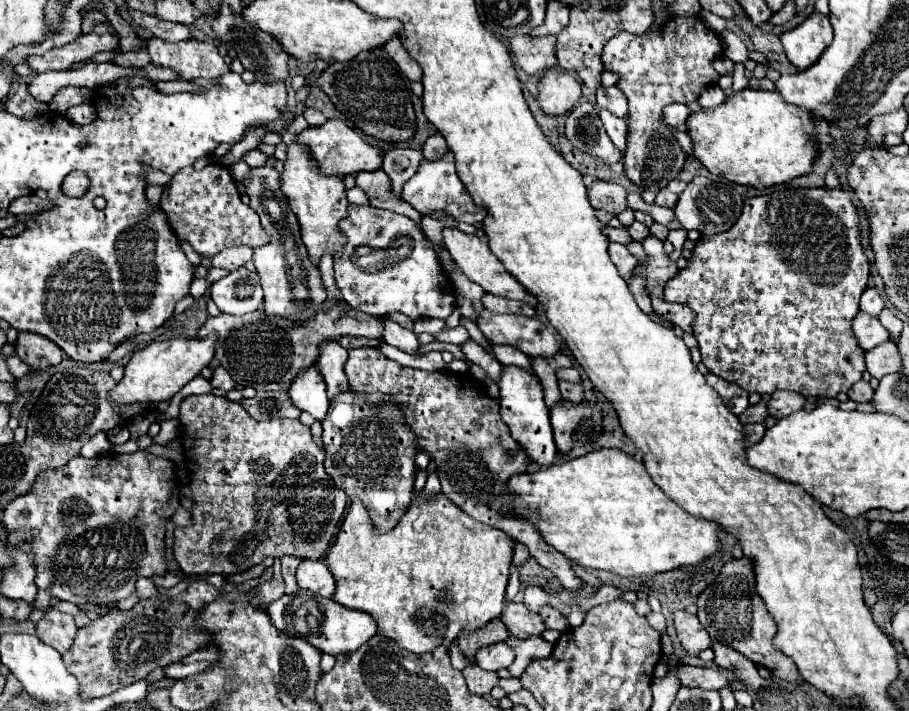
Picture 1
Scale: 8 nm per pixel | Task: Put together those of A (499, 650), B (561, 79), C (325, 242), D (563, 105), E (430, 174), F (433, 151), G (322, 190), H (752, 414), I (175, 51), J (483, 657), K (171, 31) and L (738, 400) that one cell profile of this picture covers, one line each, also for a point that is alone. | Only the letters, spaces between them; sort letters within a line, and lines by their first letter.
A J
B D
C G
E
F
H
I
K
L

